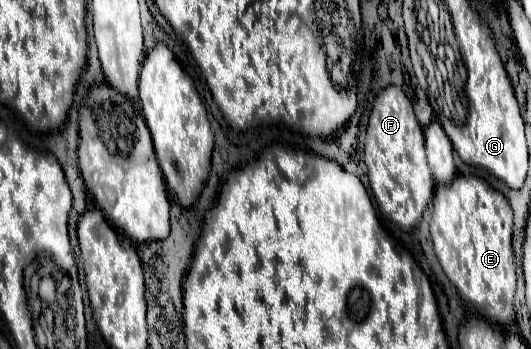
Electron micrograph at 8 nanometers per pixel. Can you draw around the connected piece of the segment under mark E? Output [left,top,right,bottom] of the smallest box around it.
[430,175,514,325]

